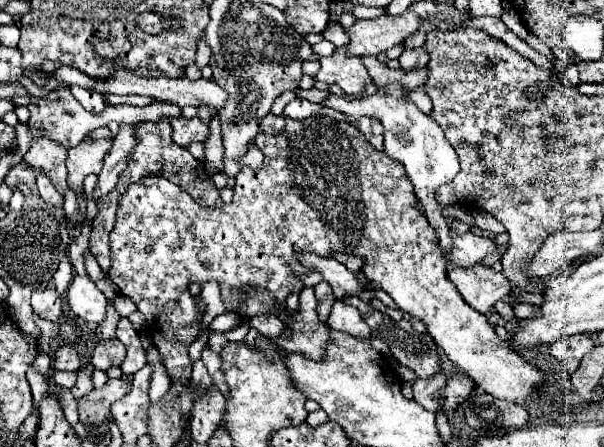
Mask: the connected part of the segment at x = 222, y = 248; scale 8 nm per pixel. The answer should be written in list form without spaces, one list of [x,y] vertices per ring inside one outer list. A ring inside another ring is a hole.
[[[311,116],[305,120],[287,118],[287,128],[283,134],[267,136],[259,132],[255,144],[265,156],[261,170],[239,172],[235,176],[233,202],[221,208],[199,206],[183,188],[177,188],[177,184],[157,174],[149,174],[143,180],[133,182],[119,198],[115,228],[109,234],[111,270],[107,276],[119,286],[123,296],[137,304],[137,310],[145,318],[143,330],[159,348],[167,374],[173,382],[187,384],[191,376],[187,348],[201,330],[199,320],[205,310],[203,302],[199,302],[199,308],[191,298],[187,290],[191,282],[203,284],[207,280],[217,280],[221,286],[221,298],[231,310],[237,310],[241,304],[239,288],[243,286],[259,286],[275,296],[277,306],[285,306],[287,296],[301,292],[303,288],[293,270],[301,270],[303,274],[307,272],[301,268],[301,264],[297,264],[297,252],[331,256],[331,252],[345,250],[347,254],[361,256],[365,260],[363,274],[373,280],[377,288],[383,288],[403,312],[423,320],[427,324],[427,332],[443,348],[449,360],[453,360],[469,378],[473,378],[483,392],[521,406],[533,398],[535,390],[545,378],[543,372],[525,362],[503,340],[499,340],[485,316],[461,300],[461,294],[447,278],[447,260],[443,258],[433,226],[415,208],[417,198],[413,196],[413,184],[405,180],[405,172],[401,172],[399,164],[393,164],[385,152],[375,150],[359,128],[353,128],[347,122],[337,122],[329,116]],[[485,342],[493,342],[497,346],[489,348]]]

